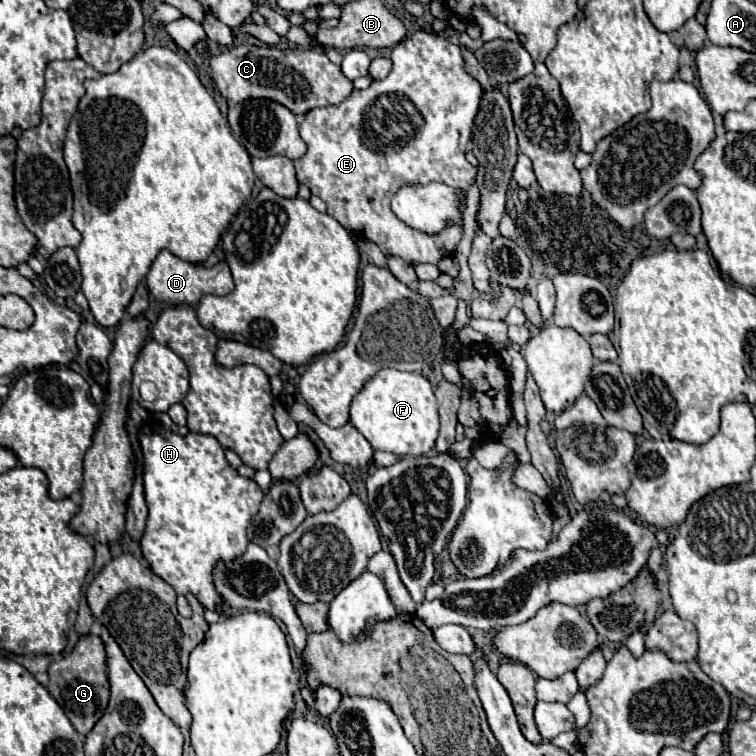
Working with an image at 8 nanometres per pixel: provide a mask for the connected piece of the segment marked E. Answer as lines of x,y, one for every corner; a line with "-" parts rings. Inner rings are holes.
419,28
407,40
399,42
391,52
391,60
393,70
385,80
373,80
367,90
353,90
351,96
339,106
313,108
305,114
299,132
307,144
307,154
295,160
297,180
327,204
329,216
333,216
347,230
375,242
383,254
401,256
409,264
437,264
441,258
455,254
457,244
463,238
463,226
445,226
441,234
425,234
405,226
405,222
401,222
391,212
389,202
401,186
445,182
447,186
467,194
467,190
475,184
477,168
471,166
465,160
465,154
459,150
459,122
475,120
481,102
481,86
463,70
463,56
459,46
449,40
435,38
423,28
-
403,96
415,106
413,112
403,104
-
367,136
373,136
373,144
367,140

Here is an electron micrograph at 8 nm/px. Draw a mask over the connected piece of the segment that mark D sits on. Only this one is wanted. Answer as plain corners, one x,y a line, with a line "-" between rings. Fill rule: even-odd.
163,250
155,258
155,262
147,274
147,288
155,296
157,302
165,302
165,304
173,304
173,306
197,304
207,294
225,296
225,294
233,292
233,278
231,278
227,262
219,262
213,268
193,266
193,264
183,262
181,258
173,256
169,250

